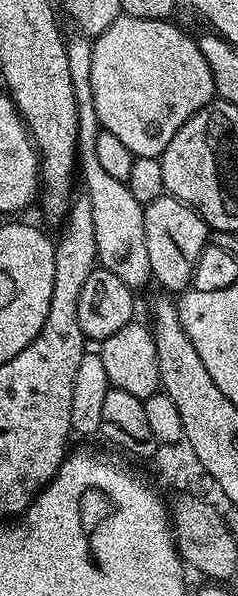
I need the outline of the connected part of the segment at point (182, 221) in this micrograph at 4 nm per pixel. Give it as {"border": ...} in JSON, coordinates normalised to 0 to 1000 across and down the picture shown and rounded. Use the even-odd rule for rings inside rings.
{"border":[[[714,327],[676,329],[643,341],[626,341],[605,349],[601,359],[609,361],[609,414],[626,414],[626,448],[647,477],[655,480],[668,477],[685,483],[672,487],[706,493],[748,495],[798,480],[803,463],[828,448],[828,435],[845,435],[845,421],[878,409],[878,379],[845,369],[815,351]]]}

